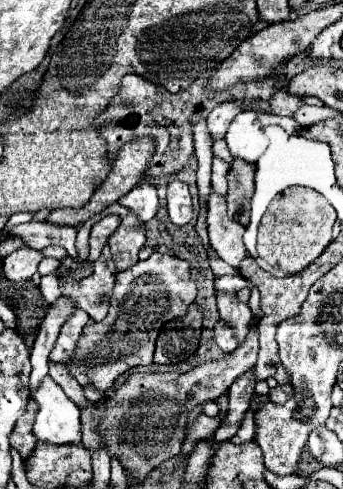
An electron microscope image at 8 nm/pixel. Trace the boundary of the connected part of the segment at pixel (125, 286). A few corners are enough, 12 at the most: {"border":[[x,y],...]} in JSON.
{"border":[[154,252],[116,274],[106,320],[88,320],[62,366],[108,392],[152,364],[184,316],[188,262]]}

